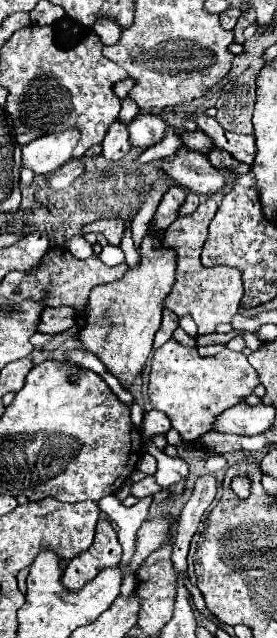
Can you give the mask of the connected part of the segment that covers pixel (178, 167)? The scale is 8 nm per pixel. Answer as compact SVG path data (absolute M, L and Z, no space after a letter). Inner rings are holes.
M181 146L175 152L173 160L163 158L161 170L167 172L171 178L179 180L187 190L203 194L203 196L217 194L221 188L225 188L229 180L229 172L215 170L209 164L207 156L203 156L201 152L189 150L185 146Z

